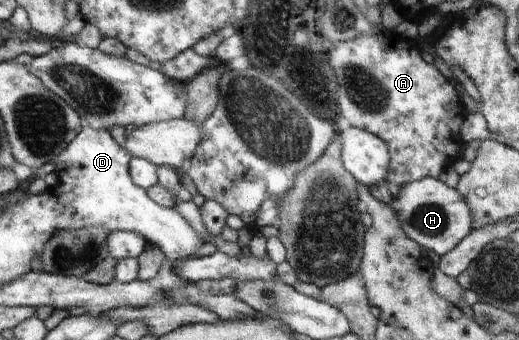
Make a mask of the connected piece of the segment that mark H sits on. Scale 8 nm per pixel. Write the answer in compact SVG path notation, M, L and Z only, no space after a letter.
M426 177L409 182L393 197L391 206L399 215L399 221L403 223L406 233L420 246L430 248L440 257L450 253L473 230L471 207L459 191L439 179Z

